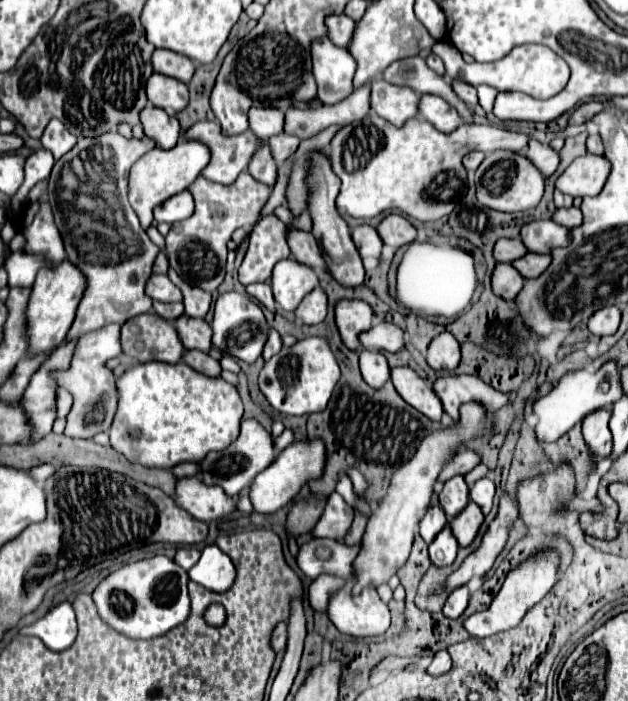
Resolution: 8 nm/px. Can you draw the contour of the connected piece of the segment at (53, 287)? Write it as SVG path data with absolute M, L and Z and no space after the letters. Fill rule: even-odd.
M66 260L58 264L58 270L38 272L38 278L30 294L30 304L28 304L28 344L30 344L28 354L30 356L50 352L50 348L58 346L62 338L66 338L74 322L78 302L82 300L84 288L86 288L86 278L82 278L82 274L78 274L78 270L74 270L74 266L70 266L70 262Z

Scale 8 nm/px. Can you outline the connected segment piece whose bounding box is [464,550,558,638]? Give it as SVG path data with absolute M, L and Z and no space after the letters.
M554 550L550 552L544 552L544 554L538 554L534 556L532 560L520 564L516 570L512 570L506 580L504 580L504 586L502 590L498 592L498 596L492 600L492 604L482 610L482 612L476 612L472 614L470 618L464 620L464 628L468 630L470 636L474 638L486 638L490 634L496 634L496 632L502 632L502 630L508 630L508 628L514 628L522 616L536 604L540 602L546 592L554 586L554 582L558 580L558 554Z

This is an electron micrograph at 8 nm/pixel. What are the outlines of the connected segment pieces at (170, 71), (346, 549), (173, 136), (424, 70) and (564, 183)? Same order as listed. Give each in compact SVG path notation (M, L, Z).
M162 48L154 50L152 66L154 66L154 72L172 76L180 82L188 82L194 74L194 64L190 58L182 54L174 54L172 50L162 50Z
M312 538L298 552L298 568L312 580L320 574L332 574L338 578L352 576L352 560L358 554L358 546L344 546L330 538Z
M148 104L140 114L140 122L144 126L144 134L156 140L162 148L176 146L180 138L180 124L174 116Z
M410 56L410 58L404 58L404 60L396 60L384 72L384 80L392 82L392 84L398 84L398 86L408 86L408 88L416 90L418 94L426 94L426 92L438 94L450 106L454 106L454 110L458 110L458 114L464 118L464 122L472 122L474 112L454 94L450 82L446 82L444 76L430 70L420 56Z
M586 152L558 176L556 186L570 196L594 196L602 190L608 174L610 162L604 156Z

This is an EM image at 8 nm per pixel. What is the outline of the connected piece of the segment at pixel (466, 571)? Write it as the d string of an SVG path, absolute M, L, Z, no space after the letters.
M504 496L498 504L496 518L488 524L488 530L482 536L481 544L462 562L462 566L456 572L452 572L446 578L446 584L444 584L446 592L452 592L454 588L464 586L474 576L484 576L492 568L496 556L500 554L500 550L508 540L508 528L510 528L508 520L516 516L518 516L518 506L510 500L510 496Z

